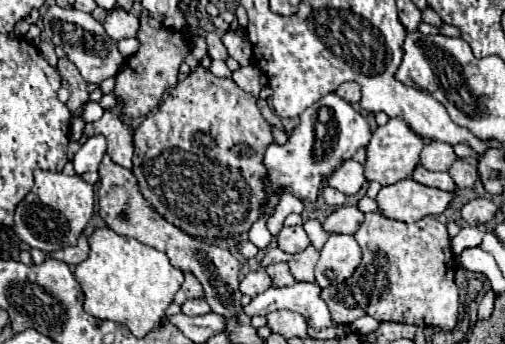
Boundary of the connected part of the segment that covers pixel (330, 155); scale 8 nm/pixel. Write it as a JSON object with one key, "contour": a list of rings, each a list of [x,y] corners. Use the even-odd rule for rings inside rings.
{"contour":[[[336,93],[324,95],[300,115],[300,125],[288,137],[286,145],[280,147],[278,143],[272,143],[268,147],[264,155],[264,163],[268,167],[268,189],[282,191],[282,187],[288,187],[296,197],[314,201],[318,197],[322,181],[346,159],[350,159],[358,147],[366,147],[370,135],[372,133],[368,121],[350,103],[346,103]],[[320,107],[328,107],[332,111],[332,117],[328,117],[328,121],[318,119]]]}

